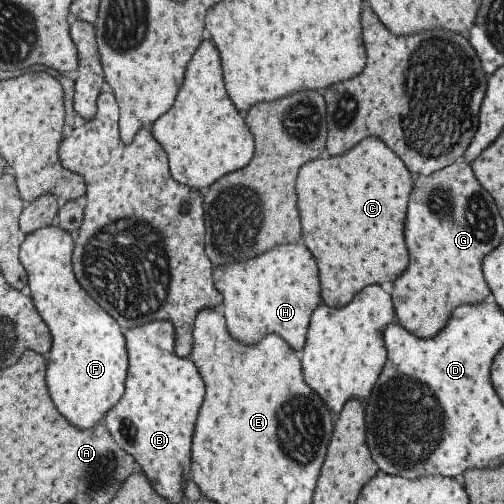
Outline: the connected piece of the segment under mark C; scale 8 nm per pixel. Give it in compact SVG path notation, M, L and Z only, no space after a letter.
M367 136L349 152L331 158L319 158L303 164L297 172L295 194L301 220L301 236L319 268L321 300L327 306L345 306L355 292L367 284L393 282L407 266L407 250L403 244L403 220L407 196L411 192L411 176L403 162L381 140Z

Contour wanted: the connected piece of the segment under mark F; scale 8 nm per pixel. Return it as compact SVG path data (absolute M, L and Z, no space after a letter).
M45 226L24 235L18 250L18 259L26 272L27 288L33 306L47 326L51 337L50 348L45 354L45 384L57 412L79 430L89 430L101 423L105 412L113 408L123 396L123 386L128 365L123 334L117 322L103 312L97 303L79 286L72 271L74 235L57 226Z

